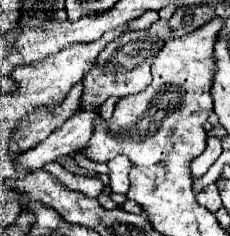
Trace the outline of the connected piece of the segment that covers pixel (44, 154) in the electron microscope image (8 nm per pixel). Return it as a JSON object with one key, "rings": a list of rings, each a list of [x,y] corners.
{"rings":[[[79,110],[33,150],[17,154],[17,166],[21,166],[21,170],[43,170],[45,164],[55,162],[63,154],[73,156],[77,150],[85,148],[85,142],[89,142],[93,134],[93,120],[97,114],[99,110]]]}

